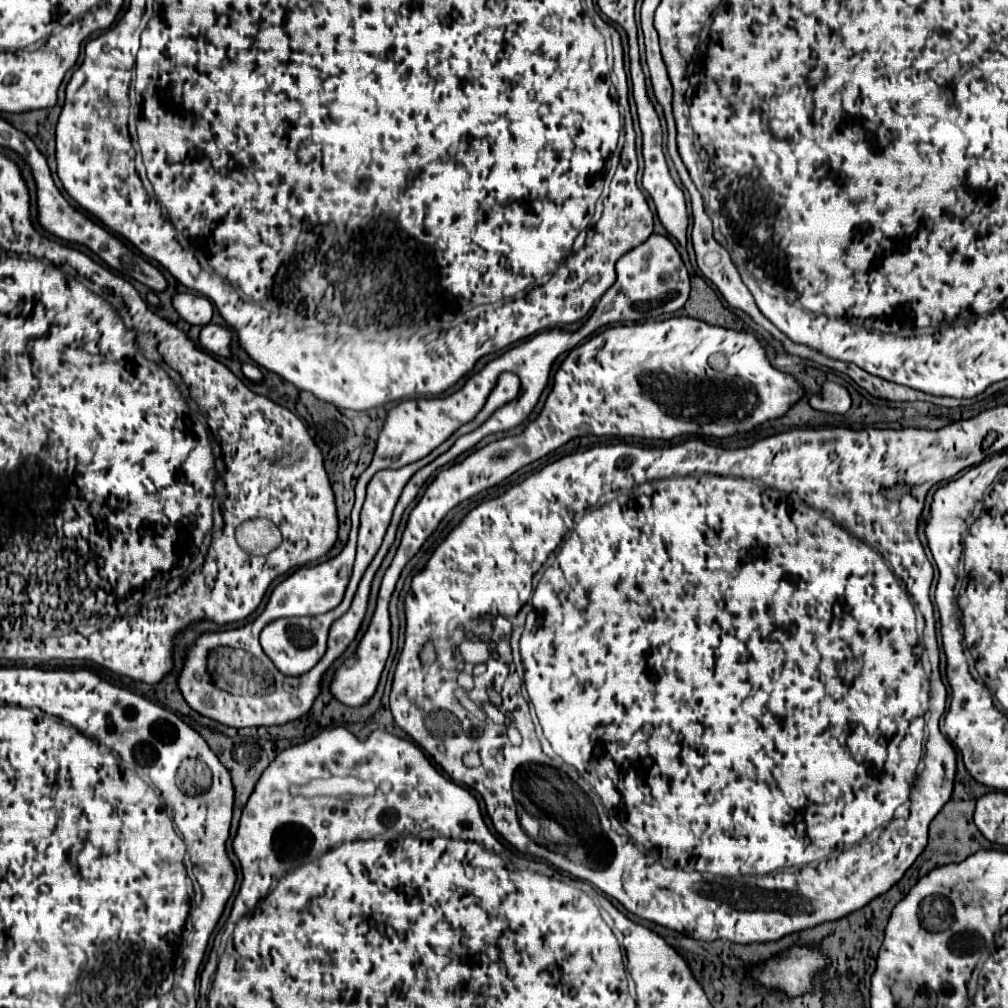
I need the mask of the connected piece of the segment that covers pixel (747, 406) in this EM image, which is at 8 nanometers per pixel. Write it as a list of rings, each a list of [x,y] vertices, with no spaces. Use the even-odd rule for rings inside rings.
[[[669,317],[663,321],[617,323],[593,335],[563,359],[543,411],[521,435],[493,441],[461,463],[441,469],[427,487],[409,515],[401,545],[383,577],[371,625],[355,655],[335,671],[331,693],[349,707],[361,707],[373,697],[391,649],[389,601],[395,583],[407,561],[461,501],[501,483],[517,469],[575,437],[587,435],[587,431],[597,437],[673,439],[677,435],[705,435],[723,439],[783,417],[803,395],[803,385],[793,375],[775,369],[755,335],[745,331],[709,325],[693,317]],[[713,353],[727,357],[725,369],[717,371],[709,365]]]

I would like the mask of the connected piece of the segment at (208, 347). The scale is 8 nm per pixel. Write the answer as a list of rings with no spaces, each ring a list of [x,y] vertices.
[[[209,323],[201,329],[199,337],[200,347],[207,352],[215,353],[222,357],[229,357],[229,343],[231,331],[226,326]]]

